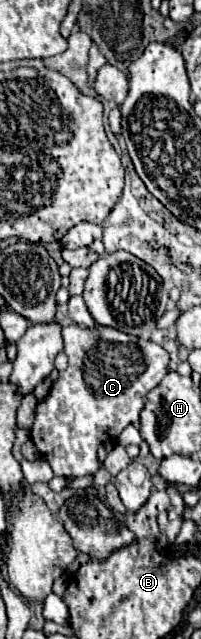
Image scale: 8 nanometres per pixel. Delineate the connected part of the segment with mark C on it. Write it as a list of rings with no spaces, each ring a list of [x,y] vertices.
[[[68,325],[62,329],[62,337],[64,353],[68,355],[68,367],[52,383],[48,395],[36,405],[36,417],[30,429],[30,437],[40,455],[50,463],[54,475],[82,477],[100,469],[96,449],[106,441],[116,441],[116,437],[122,433],[126,425],[136,423],[140,419],[140,411],[146,405],[148,391],[158,387],[162,377],[168,373],[170,357],[152,339],[126,335],[112,327],[82,329],[78,325]]]

